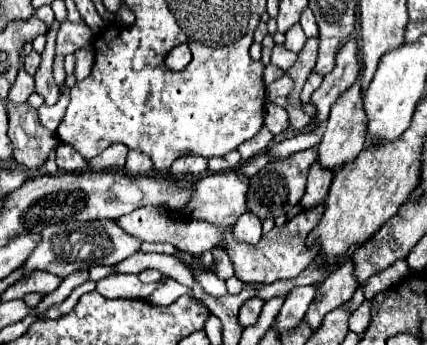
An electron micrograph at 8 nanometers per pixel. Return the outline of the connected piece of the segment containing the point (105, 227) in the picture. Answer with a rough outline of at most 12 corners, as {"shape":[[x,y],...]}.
{"shape":[[114,221],[48,225],[22,265],[60,277],[140,247]]}

